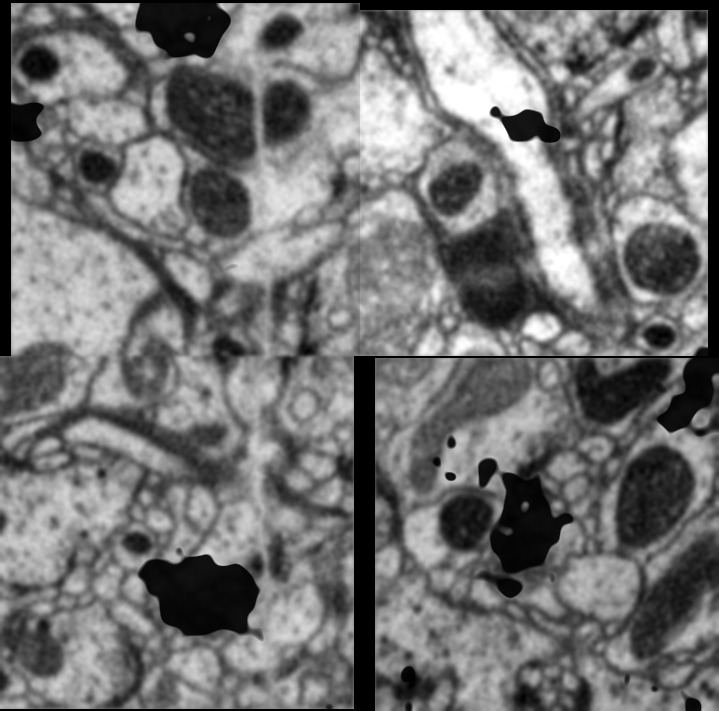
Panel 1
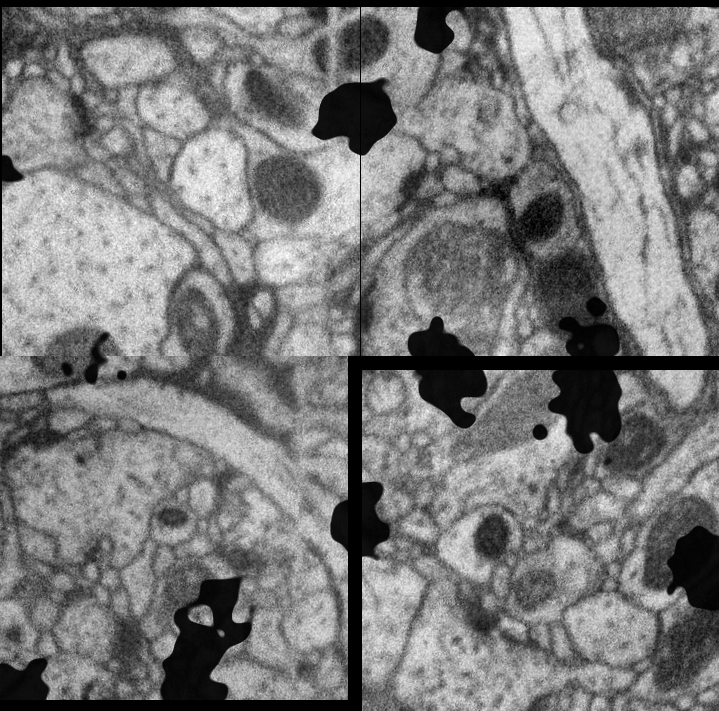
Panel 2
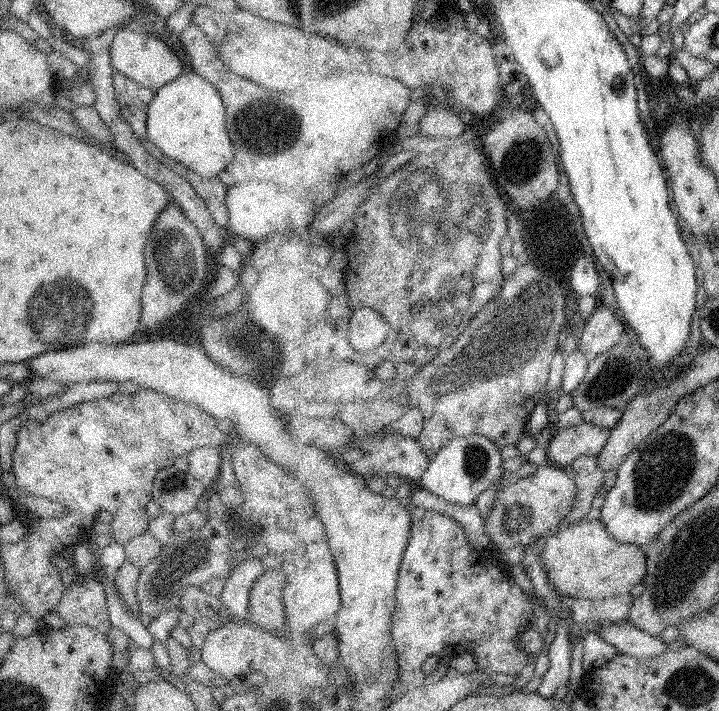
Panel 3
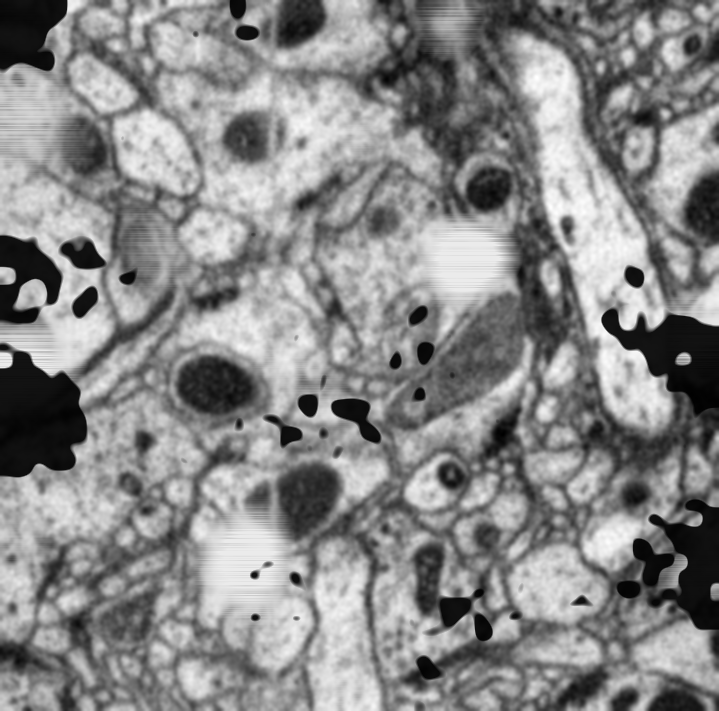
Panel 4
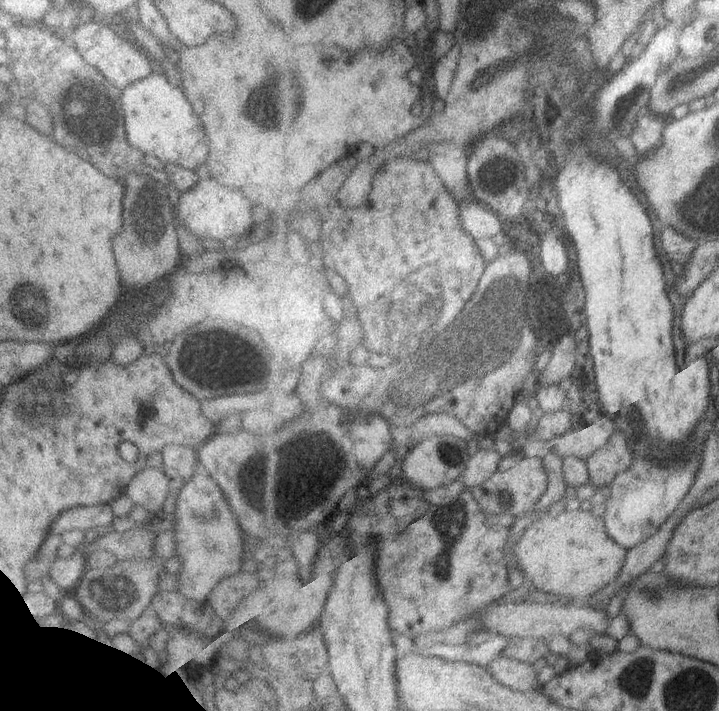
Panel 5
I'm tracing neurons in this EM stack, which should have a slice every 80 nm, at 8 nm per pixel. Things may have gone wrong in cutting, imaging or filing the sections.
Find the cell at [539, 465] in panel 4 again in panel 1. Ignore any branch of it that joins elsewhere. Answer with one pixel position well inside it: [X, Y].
[565, 465]

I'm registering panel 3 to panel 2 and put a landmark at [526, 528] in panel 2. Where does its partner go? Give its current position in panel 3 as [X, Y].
[511, 461]

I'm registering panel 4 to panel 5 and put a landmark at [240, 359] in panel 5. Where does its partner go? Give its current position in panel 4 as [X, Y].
[238, 385]

